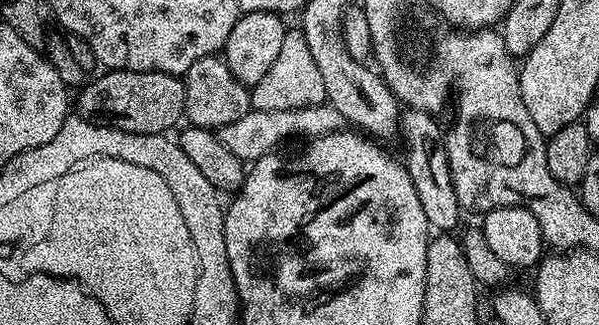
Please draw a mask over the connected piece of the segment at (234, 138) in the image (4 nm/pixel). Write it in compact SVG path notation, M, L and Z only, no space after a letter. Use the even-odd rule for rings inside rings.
M326 102L303 110L275 110L274 112L251 110L247 114L243 114L243 118L239 118L235 122L227 122L227 126L216 129L215 135L220 144L227 146L227 150L231 150L231 154L235 154L235 158L252 162L260 156L270 155L276 149L273 147L280 140L287 139L288 136L316 138L342 131L345 127L343 114L339 114L339 110L335 110Z

